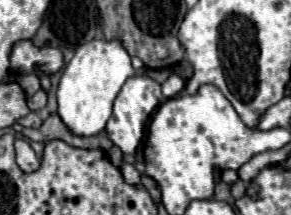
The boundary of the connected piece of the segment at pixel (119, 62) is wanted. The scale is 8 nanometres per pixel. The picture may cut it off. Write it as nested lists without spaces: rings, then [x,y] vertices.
[[[93,38],[77,46],[71,62],[65,66],[61,74],[61,82],[57,88],[59,116],[65,122],[65,126],[77,136],[101,134],[111,116],[115,96],[119,94],[125,80],[135,74],[137,72],[131,66],[131,56],[119,38],[115,40]]]

